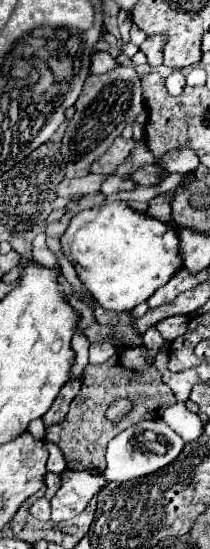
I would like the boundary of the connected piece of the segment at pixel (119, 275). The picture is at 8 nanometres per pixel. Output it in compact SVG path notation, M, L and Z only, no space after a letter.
M112 202L78 212L70 220L70 226L64 232L64 236L60 238L62 254L74 266L80 282L86 286L86 290L104 310L114 310L114 312L132 312L136 304L146 302L160 286L164 286L174 276L176 270L182 268L178 242L180 240L174 228L170 228L160 220L148 218L146 214L138 214L130 210L126 202Z

